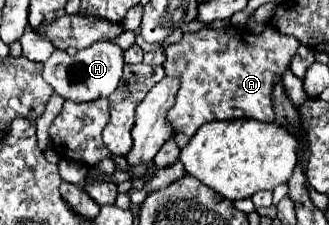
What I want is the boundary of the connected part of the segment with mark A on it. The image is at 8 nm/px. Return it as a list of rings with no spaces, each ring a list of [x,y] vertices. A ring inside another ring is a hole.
[[[268,26],[262,34],[238,30],[237,35],[227,28],[202,28],[194,34],[184,34],[178,44],[166,46],[164,70],[182,80],[176,102],[168,110],[170,124],[190,138],[202,124],[212,120],[252,118],[274,122],[272,88],[276,78],[290,66],[298,46],[296,38],[280,34],[274,26]]]

